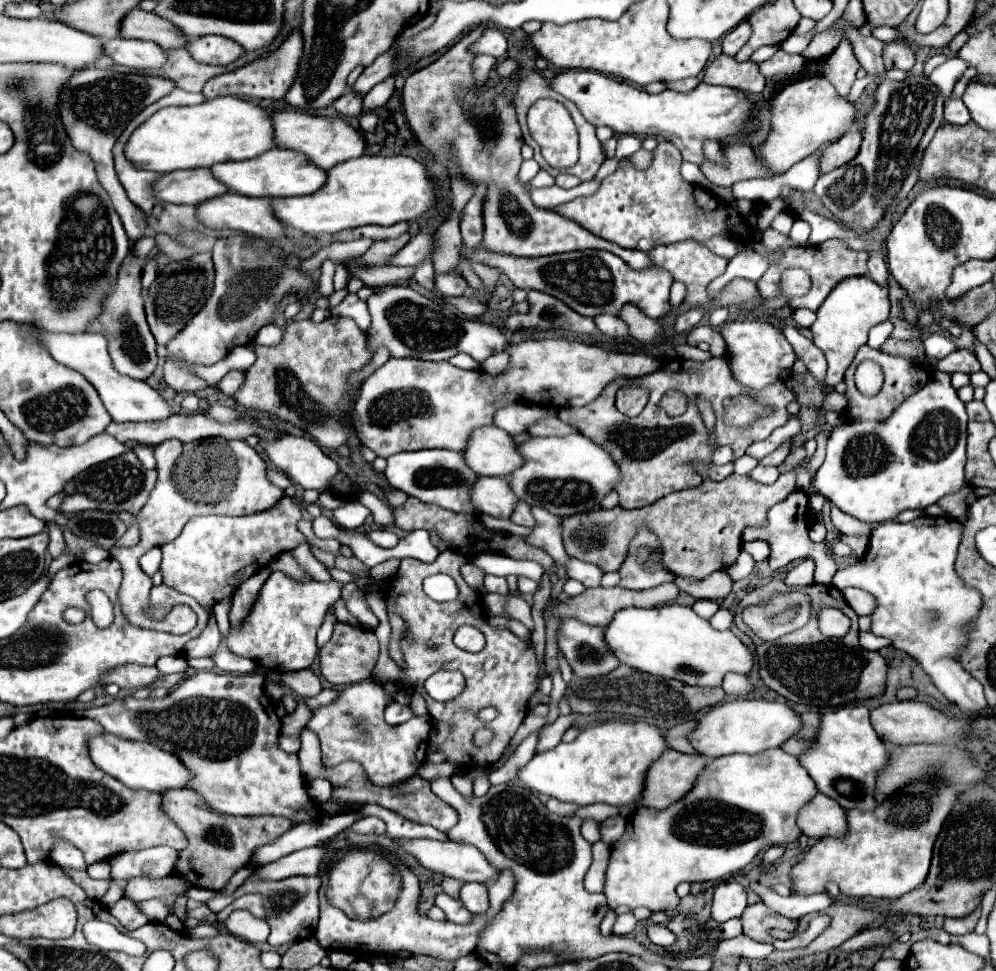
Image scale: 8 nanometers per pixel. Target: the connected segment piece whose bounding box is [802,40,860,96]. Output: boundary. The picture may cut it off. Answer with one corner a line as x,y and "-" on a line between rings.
842,40
842,44
828,58
822,58
820,62
818,60
810,62
804,68
802,76
818,76
818,72
822,72
822,76
832,80
840,96
848,96
856,80
858,68
860,68
860,62
854,56
850,40

